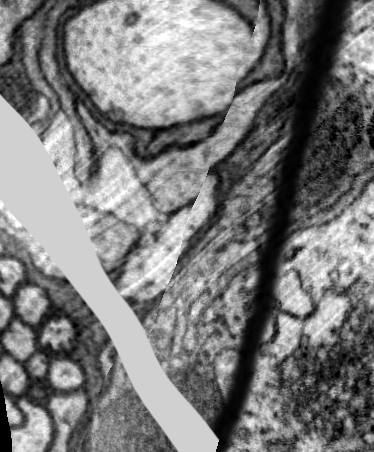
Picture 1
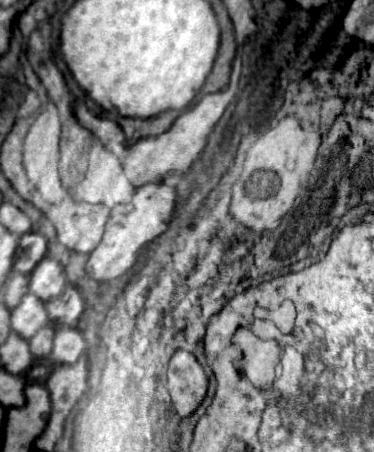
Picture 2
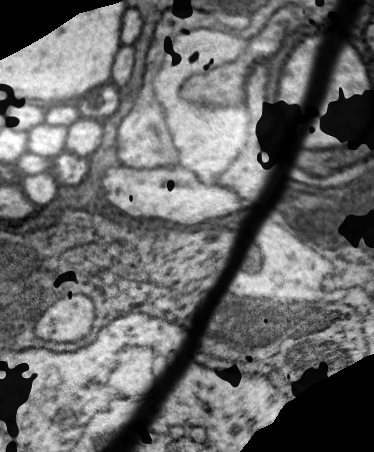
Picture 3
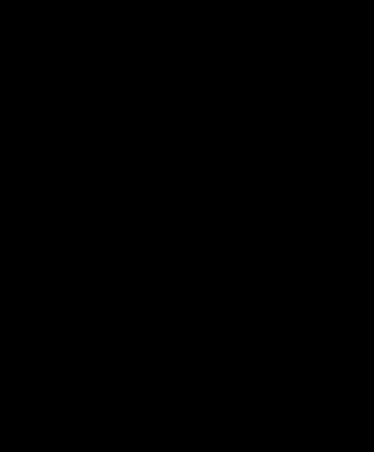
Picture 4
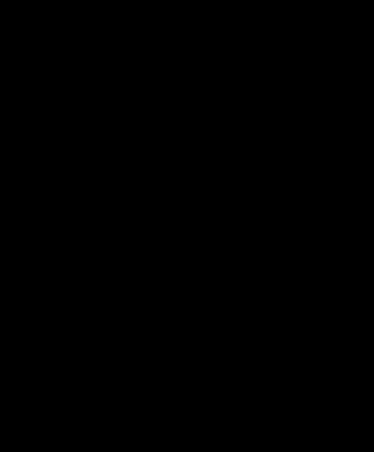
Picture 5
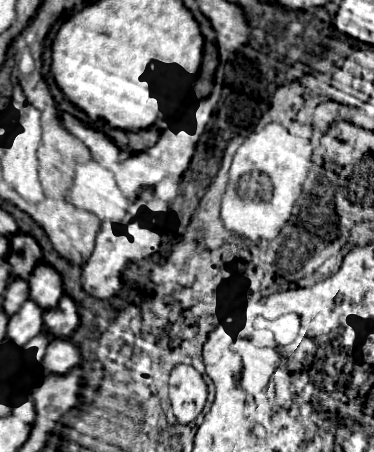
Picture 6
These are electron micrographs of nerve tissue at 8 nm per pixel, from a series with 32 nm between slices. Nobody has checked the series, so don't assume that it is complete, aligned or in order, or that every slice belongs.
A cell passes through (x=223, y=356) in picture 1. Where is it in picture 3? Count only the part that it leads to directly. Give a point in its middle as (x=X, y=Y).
(x=69, y=320)

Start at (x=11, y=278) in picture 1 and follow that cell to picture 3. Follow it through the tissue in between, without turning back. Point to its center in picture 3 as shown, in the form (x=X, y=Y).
(x=105, y=102)

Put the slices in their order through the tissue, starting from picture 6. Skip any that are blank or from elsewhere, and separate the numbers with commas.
6, 2, 3, 1

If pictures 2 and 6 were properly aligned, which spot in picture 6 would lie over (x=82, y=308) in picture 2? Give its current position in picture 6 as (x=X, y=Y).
(x=76, y=323)

